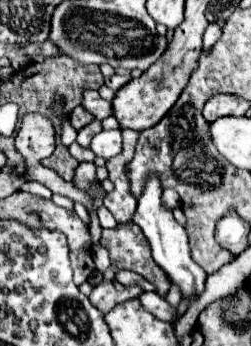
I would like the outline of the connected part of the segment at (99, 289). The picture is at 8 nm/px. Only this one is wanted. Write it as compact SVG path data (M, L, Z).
M102 279L102 283L98 283L94 287L94 291L90 293L90 301L94 307L98 307L102 313L108 313L112 307L128 301L128 299L136 299L140 297L140 293L144 293L142 287L138 285L132 285L132 287L124 287L122 291L116 291L114 287L114 281L106 281Z

